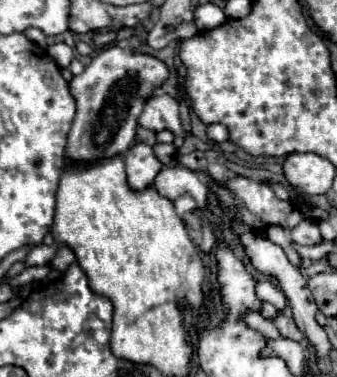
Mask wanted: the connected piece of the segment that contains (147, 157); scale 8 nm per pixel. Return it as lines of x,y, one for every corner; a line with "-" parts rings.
135,143
125,153
125,165
127,165
127,181
131,189
145,189
153,183
155,175
159,173
161,161
153,153
153,147
145,143

